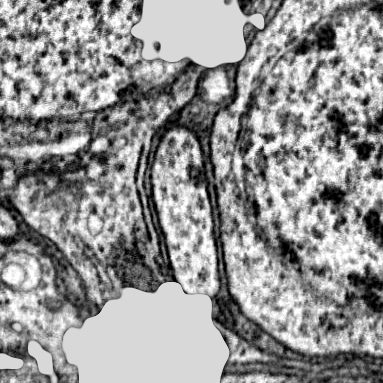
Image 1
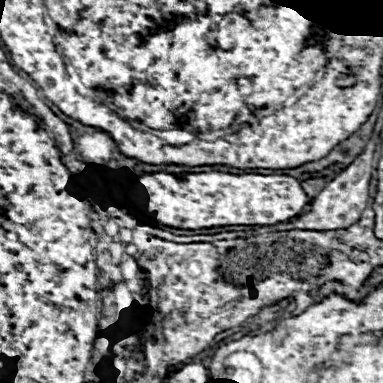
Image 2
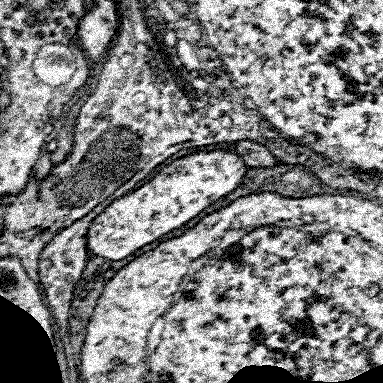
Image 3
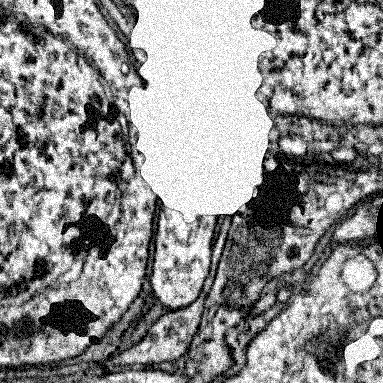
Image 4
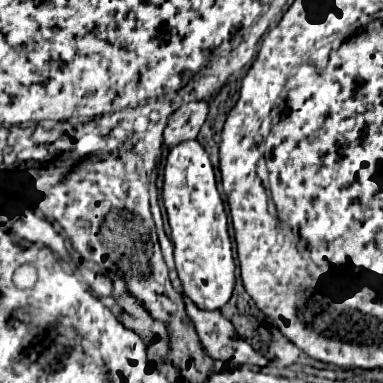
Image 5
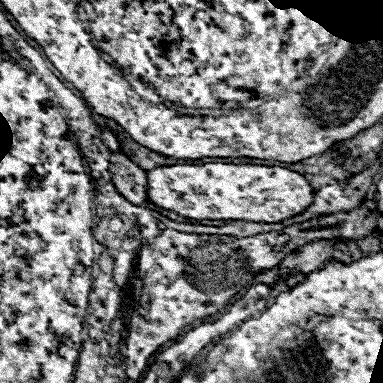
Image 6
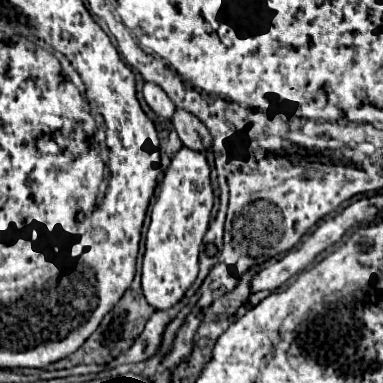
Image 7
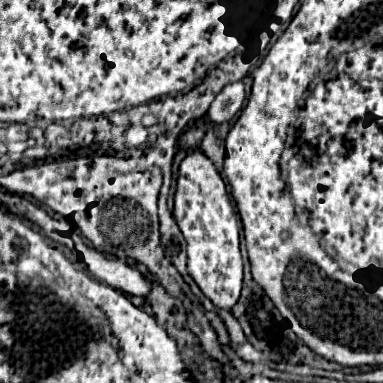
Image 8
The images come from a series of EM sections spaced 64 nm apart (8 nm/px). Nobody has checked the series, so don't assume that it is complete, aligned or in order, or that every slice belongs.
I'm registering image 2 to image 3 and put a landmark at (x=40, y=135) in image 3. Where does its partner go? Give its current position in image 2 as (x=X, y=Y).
(x=290, y=319)

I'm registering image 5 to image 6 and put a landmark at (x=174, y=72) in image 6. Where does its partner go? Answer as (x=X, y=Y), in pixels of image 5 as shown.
(x=303, y=144)

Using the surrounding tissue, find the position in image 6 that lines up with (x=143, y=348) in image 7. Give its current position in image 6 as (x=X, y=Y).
(x=355, y=186)

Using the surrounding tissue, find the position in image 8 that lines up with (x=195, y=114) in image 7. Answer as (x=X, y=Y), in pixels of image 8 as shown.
(x=187, y=114)

